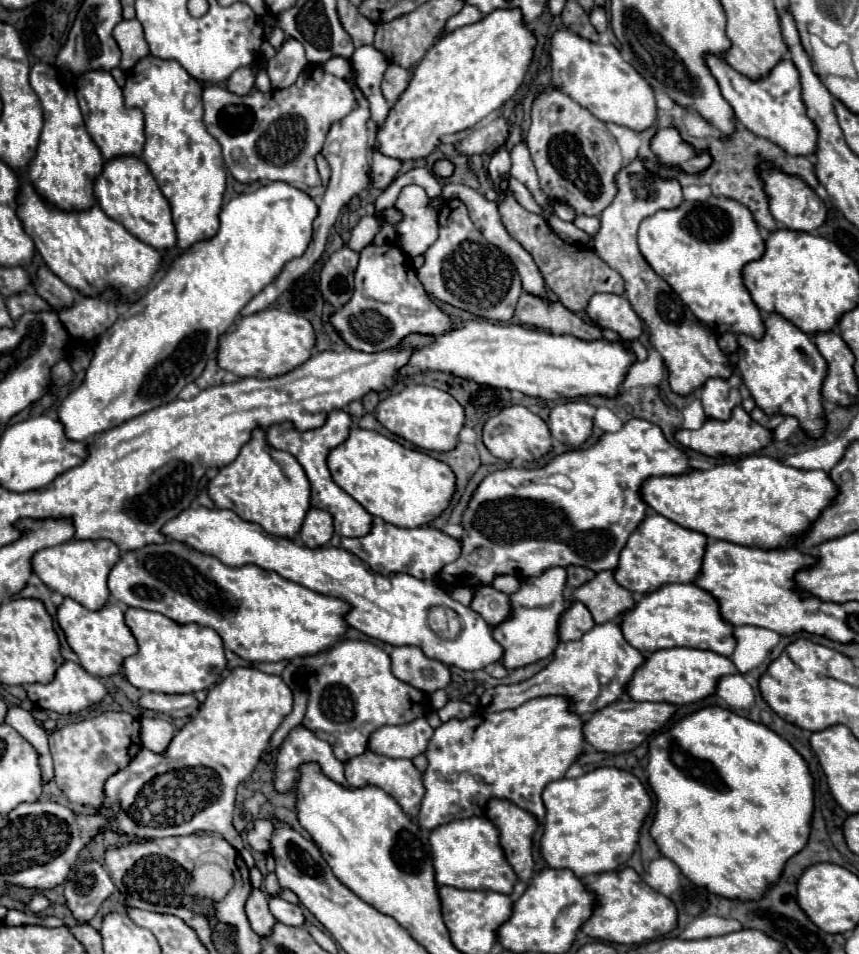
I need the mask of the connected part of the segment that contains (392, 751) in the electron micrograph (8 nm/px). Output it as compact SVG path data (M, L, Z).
M419 717L407 725L379 727L369 737L369 749L387 757L413 759L415 755L425 751L431 735L433 727L425 717Z

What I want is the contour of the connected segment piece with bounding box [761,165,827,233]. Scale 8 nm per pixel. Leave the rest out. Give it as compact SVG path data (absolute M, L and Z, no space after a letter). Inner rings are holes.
M769 165L763 167L761 177L765 181L765 191L771 199L771 215L775 217L777 223L783 223L783 227L787 227L791 231L807 231L807 233L819 229L825 223L825 219L827 219L825 203L801 179L789 177L781 171L773 171L773 169L769 169Z

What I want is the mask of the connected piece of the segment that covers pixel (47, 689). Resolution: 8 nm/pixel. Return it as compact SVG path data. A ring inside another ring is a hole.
M63 661L59 665L53 681L49 681L49 683L31 683L31 685L25 687L25 691L27 691L29 701L37 709L55 711L55 713L61 713L61 715L69 715L69 713L77 713L81 709L87 709L89 705L99 703L107 693L105 685L97 677L89 675L79 663L73 663L73 661Z

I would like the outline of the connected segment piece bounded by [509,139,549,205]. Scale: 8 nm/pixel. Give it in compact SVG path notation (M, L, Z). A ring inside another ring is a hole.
M521 139L521 141L511 149L511 171L509 171L509 173L511 173L511 177L515 177L517 181L521 181L521 183L531 191L531 195L535 195L533 199L535 199L539 205L549 203L547 195L543 195L543 191L539 189L537 171L535 171L535 165L531 163L531 157L529 157L525 139Z

